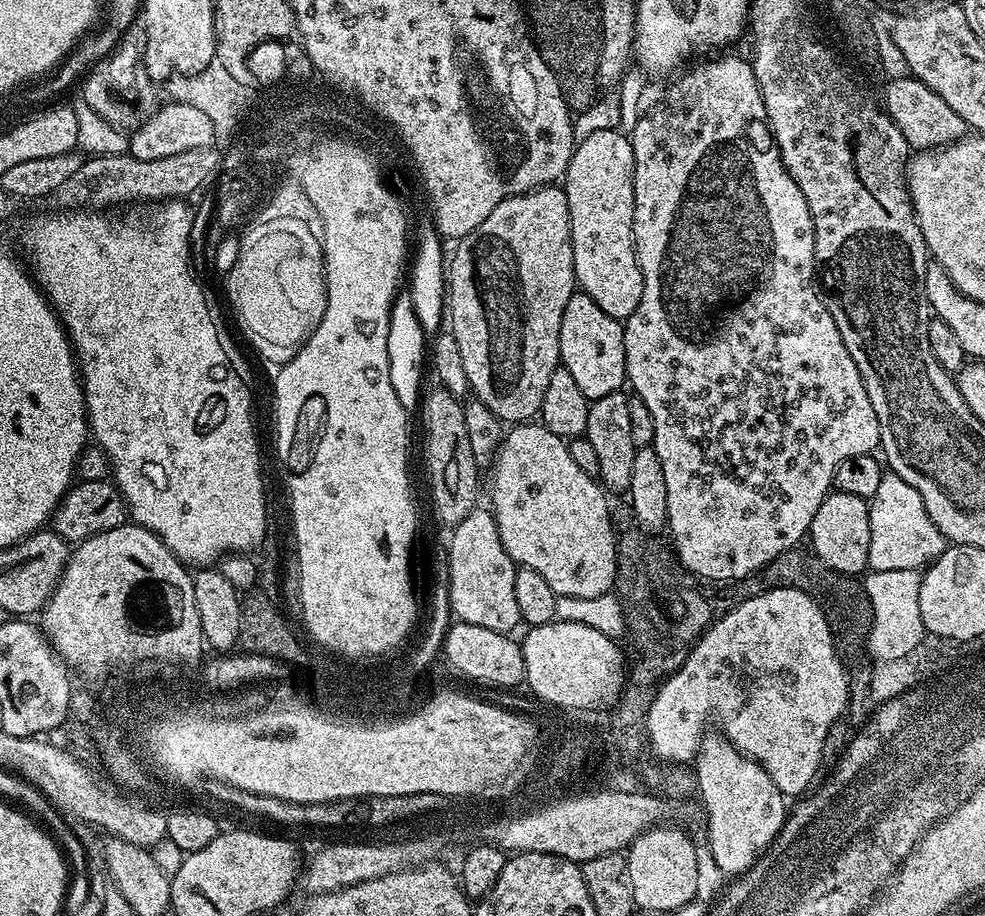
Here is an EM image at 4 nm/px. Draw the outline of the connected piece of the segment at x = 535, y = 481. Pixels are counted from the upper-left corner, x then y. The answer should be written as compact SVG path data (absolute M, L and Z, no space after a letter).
M539 422L517 423L505 431L504 438L500 441L494 453L494 459L490 464L491 468L492 504L490 503L490 511L492 517L496 520L498 534L502 538L502 546L506 550L506 554L510 554L512 561L519 567L529 568L538 574L542 574L542 578L546 578L547 584L550 585L550 590L554 590L557 596L598 598L602 594L609 592L615 582L617 539L617 533L612 532L612 516L608 513L607 498L609 499L609 497L606 495L605 489L597 483L593 476L586 474L586 470L582 470L582 466L576 465L574 458L570 458L570 450L564 437L554 434Z

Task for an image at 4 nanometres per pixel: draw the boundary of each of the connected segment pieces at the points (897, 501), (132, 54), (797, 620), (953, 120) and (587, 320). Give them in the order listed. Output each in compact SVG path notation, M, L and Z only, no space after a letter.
M891 470L885 471L881 484L868 506L870 518L870 554L868 555L868 568L871 571L882 570L920 570L940 557L946 547L942 530L930 522L930 514L926 514L926 506L922 504L922 494L914 490L907 482Z
M123 36L115 52L107 60L102 60L93 66L92 71L84 76L82 80L82 87L84 86L84 92L82 92L83 100L98 115L106 118L106 122L110 122L110 126L119 129L121 126L128 126L128 134L143 126L156 113L158 107L158 99L156 100L158 88L155 83L151 84L149 88L144 86L144 90L134 90L136 82L132 84L132 78L136 74L134 72L136 64L145 54L146 42L138 44L136 40L127 40Z
M770 588L767 592L762 593L761 596L752 596L748 600L742 600L739 605L715 619L705 629L703 636L696 641L684 664L671 676L667 677L658 688L657 696L649 708L646 725L646 740L649 745L652 743L652 752L654 754L652 756L657 761L670 764L687 765L689 762L695 761L696 752L700 749L700 742L706 735L704 719L711 712L721 711L719 731L728 737L728 741L739 752L756 760L766 770L766 774L770 774L770 778L774 778L774 786L778 786L778 790L784 793L785 797L792 798L792 796L796 795L796 797L799 797L801 794L807 793L813 787L812 779L815 778L816 771L820 768L820 759L824 756L824 743L828 740L828 731L831 730L832 723L840 715L843 717L846 709L849 707L849 673L846 671L846 668L844 672L844 664L840 661L839 654L841 655L837 645L834 643L832 627L828 624L828 619L824 617L823 608L802 590L797 588Z
M909 74L897 80L888 80L888 89L884 92L883 107L886 109L888 117L902 130L906 138L909 149L927 150L945 144L953 144L955 140L964 139L969 131L969 126L965 120L958 118L930 86L923 84L921 80Z
M582 291L575 292L566 302L560 331L560 363L578 382L582 394L591 402L611 392L619 392L626 384L626 350L624 325L610 318L594 298Z

